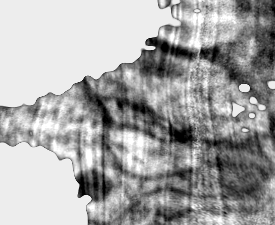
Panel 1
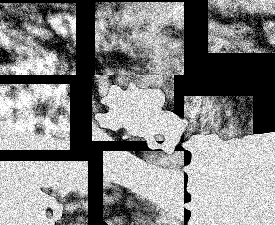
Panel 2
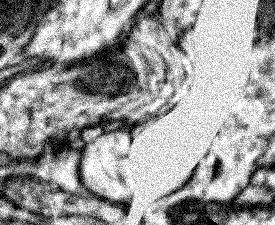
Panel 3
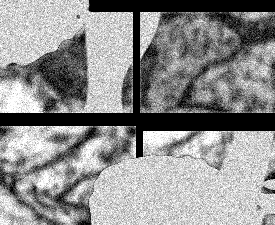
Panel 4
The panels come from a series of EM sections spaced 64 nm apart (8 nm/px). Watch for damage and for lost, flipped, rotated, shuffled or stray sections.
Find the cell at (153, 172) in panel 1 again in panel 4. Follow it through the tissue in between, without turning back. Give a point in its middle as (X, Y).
(45, 135)

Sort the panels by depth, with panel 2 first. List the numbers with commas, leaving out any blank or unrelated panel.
2, 1, 3, 4

